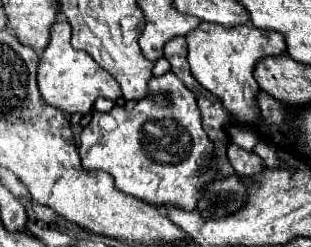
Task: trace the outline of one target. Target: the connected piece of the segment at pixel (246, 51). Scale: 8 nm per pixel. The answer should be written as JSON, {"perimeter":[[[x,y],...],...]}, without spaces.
{"perimeter":[[[203,22],[195,32],[189,32],[187,34],[187,46],[189,46],[189,64],[191,64],[191,74],[193,78],[205,88],[209,90],[211,94],[215,94],[221,102],[223,102],[223,108],[231,114],[233,124],[241,126],[241,128],[251,128],[257,120],[259,120],[259,108],[257,108],[257,92],[259,92],[259,86],[253,78],[253,70],[255,70],[255,64],[261,60],[261,58],[267,58],[267,56],[281,56],[287,52],[287,44],[285,44],[285,38],[273,30],[259,30],[259,28],[253,28],[253,26],[235,26],[235,28],[223,28],[223,26],[217,26],[217,24],[209,24],[209,22]]]}

